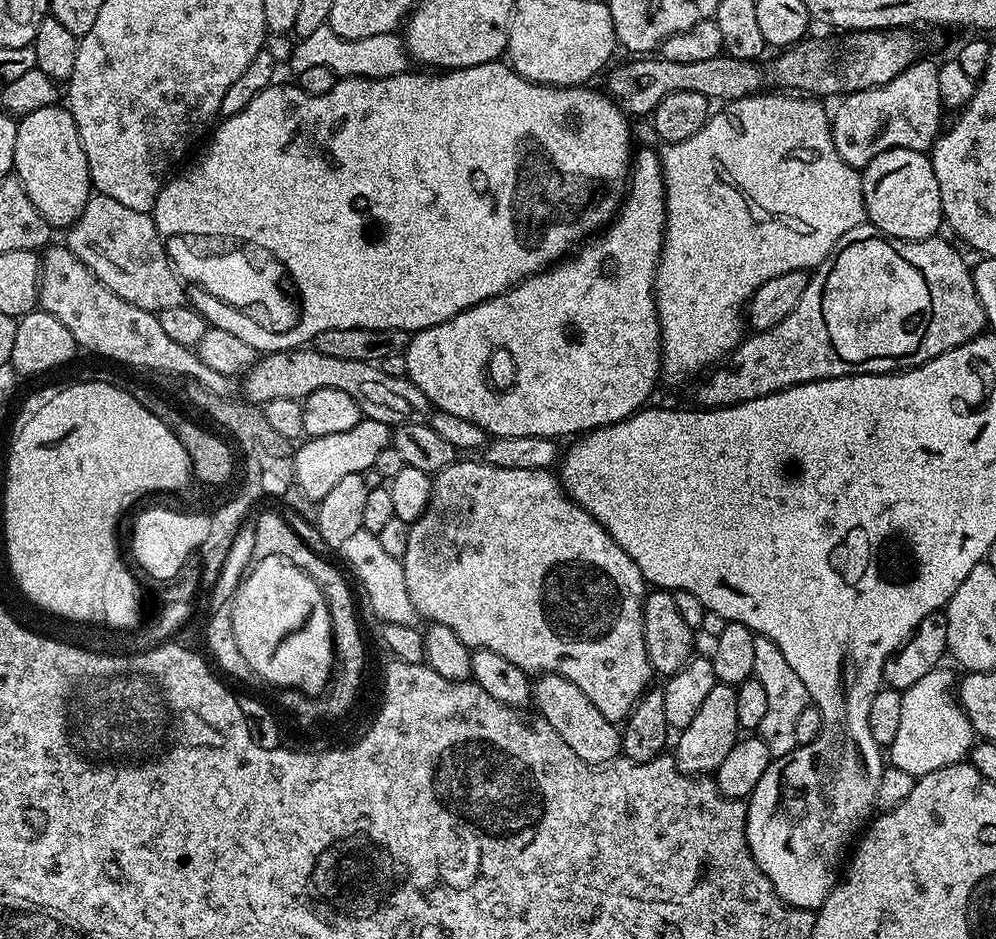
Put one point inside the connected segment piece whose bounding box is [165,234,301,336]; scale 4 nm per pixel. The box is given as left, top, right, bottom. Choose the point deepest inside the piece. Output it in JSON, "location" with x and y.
{"location":[243,274]}

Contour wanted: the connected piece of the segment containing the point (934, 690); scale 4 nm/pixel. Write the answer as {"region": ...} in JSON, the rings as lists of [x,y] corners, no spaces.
{"region":[[[941,666],[930,670],[930,674],[926,674],[926,678],[920,679],[919,682],[914,682],[914,686],[903,689],[902,692],[904,698],[904,727],[898,730],[897,736],[894,738],[894,742],[890,745],[890,764],[891,767],[897,768],[898,770],[906,770],[906,774],[910,774],[914,777],[922,777],[926,774],[930,774],[934,770],[942,770],[946,766],[951,764],[961,763],[971,753],[974,747],[974,733],[972,731],[972,723],[970,718],[965,714],[964,709],[961,708],[957,693],[954,691],[954,680],[952,684],[952,672],[947,666]]]}

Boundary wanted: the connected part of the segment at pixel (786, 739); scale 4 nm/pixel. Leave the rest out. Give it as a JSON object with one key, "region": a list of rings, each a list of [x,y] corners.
{"region":[[[758,636],[754,638],[754,670],[753,677],[766,689],[767,709],[762,717],[762,722],[758,729],[761,740],[766,742],[769,753],[773,757],[787,756],[789,752],[798,747],[794,738],[794,729],[797,727],[798,717],[802,710],[810,706],[808,691],[806,686],[802,686],[802,681],[798,679],[798,674],[786,662],[786,657],[782,655],[782,650],[770,642],[770,638]]]}

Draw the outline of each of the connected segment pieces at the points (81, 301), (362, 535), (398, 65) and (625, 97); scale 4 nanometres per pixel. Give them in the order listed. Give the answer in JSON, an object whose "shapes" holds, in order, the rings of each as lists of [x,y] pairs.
{"shapes":[[[[66,246],[52,247],[45,247],[40,256],[38,304],[43,311],[54,314],[54,318],[58,318],[66,330],[70,330],[83,351],[85,348],[96,356],[105,356],[108,360],[117,360],[132,368],[149,368],[152,372],[165,372],[168,376],[196,380],[206,386],[210,394],[229,398],[237,395],[237,379],[218,374],[218,370],[206,366],[206,362],[202,362],[193,349],[178,346],[178,342],[170,342],[170,337],[162,331],[162,322],[157,313],[130,306],[130,302],[110,291],[70,249]]],[[[360,528],[358,534],[354,534],[347,542],[342,542],[338,549],[338,556],[348,563],[347,571],[360,579],[360,584],[364,587],[364,592],[368,595],[368,604],[372,607],[374,615],[380,619],[381,625],[393,624],[394,626],[417,627],[422,618],[410,602],[410,593],[406,590],[406,570],[404,561],[391,556],[380,541],[379,535],[375,532],[367,532],[365,528]]],[[[325,25],[313,33],[301,37],[292,50],[288,64],[293,73],[310,70],[313,66],[326,66],[337,78],[365,76],[366,78],[390,78],[399,72],[409,71],[410,57],[404,39],[397,33],[374,34],[369,38],[344,40]]],[[[727,54],[706,58],[703,62],[670,62],[663,58],[632,58],[629,64],[616,69],[613,67],[607,73],[609,76],[606,92],[629,117],[644,115],[647,117],[655,112],[658,102],[662,102],[664,96],[682,90],[702,94],[712,102],[741,100],[744,96],[759,93],[761,91],[760,66],[755,60],[739,60]]]]}

